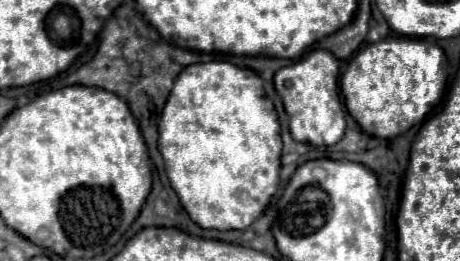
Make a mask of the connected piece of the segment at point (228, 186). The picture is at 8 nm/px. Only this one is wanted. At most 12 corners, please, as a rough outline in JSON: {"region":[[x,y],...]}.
{"region":[[185,67],[159,151],[201,229],[247,229],[279,187],[253,69]]}

